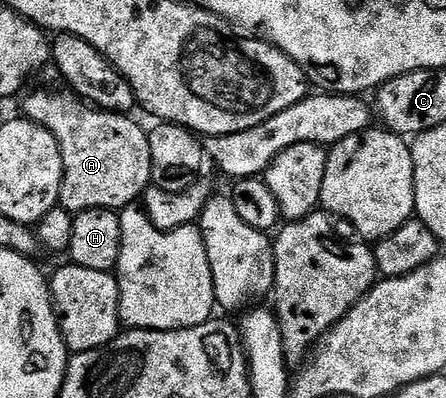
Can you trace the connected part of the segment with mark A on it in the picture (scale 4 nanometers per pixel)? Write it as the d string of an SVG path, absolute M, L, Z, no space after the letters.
M46 98L44 100L40 100L36 104L36 111L33 114L30 114L31 119L38 123L39 126L44 127L47 131L49 131L55 140L58 142L58 147L60 148L60 156L62 157L62 187L60 188L60 196L58 197L58 201L60 203L61 209L69 210L71 215L76 215L81 212L81 210L113 210L115 212L121 211L121 206L126 206L129 202L134 202L138 197L141 196L142 193L146 190L146 185L150 182L150 173L156 170L154 165L154 157L152 156L152 152L150 151L150 139L148 137L147 131L142 130L134 130L131 134L118 134L118 131L122 124L113 113L107 112L97 112L93 107L90 107L86 104L81 104L82 106L78 107L74 102L66 102L60 98L56 98L53 102Z

